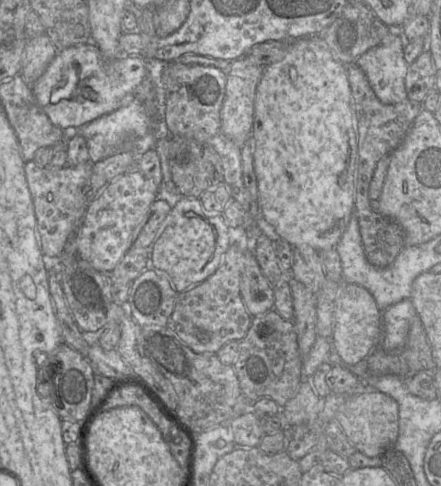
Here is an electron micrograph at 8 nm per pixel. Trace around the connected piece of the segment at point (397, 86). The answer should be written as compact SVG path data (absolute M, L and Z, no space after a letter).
M390 26L389 28L391 31L383 42L358 57L355 63L364 72L371 88L383 104L397 104L408 99L405 77L409 64L405 61L403 55L407 39L402 27Z

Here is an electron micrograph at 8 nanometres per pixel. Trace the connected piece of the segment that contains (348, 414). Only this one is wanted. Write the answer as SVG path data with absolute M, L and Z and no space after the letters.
M373 391L347 398L335 415L335 420L355 449L368 457L381 457L393 448L399 435L399 409L390 396Z

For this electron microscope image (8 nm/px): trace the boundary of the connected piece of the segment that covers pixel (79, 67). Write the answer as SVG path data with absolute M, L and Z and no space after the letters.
M93 42L76 45L59 51L31 89L50 121L64 131L72 131L130 104L134 90L147 74L146 62L141 55L106 59Z

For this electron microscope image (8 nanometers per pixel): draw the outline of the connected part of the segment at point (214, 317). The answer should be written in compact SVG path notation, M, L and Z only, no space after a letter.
M250 238L232 242L217 270L204 282L177 295L168 326L195 353L214 353L230 341L241 341L247 334L252 316L240 294L245 252L251 247Z

